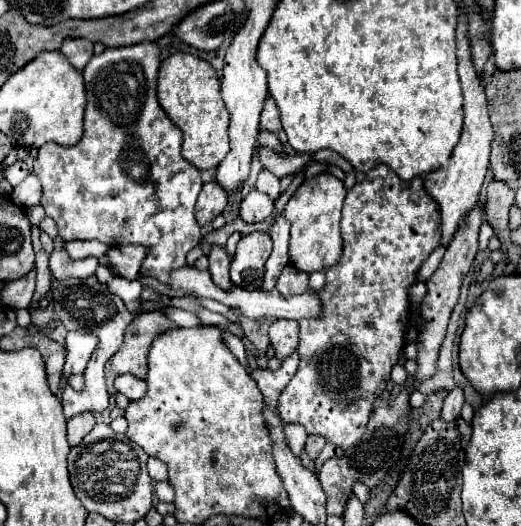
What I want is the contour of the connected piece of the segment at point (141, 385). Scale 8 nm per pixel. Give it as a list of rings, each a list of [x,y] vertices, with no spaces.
[[[120,374],[116,378],[116,390],[122,392],[128,400],[140,400],[146,396],[148,386],[144,380],[132,376],[132,374]]]

